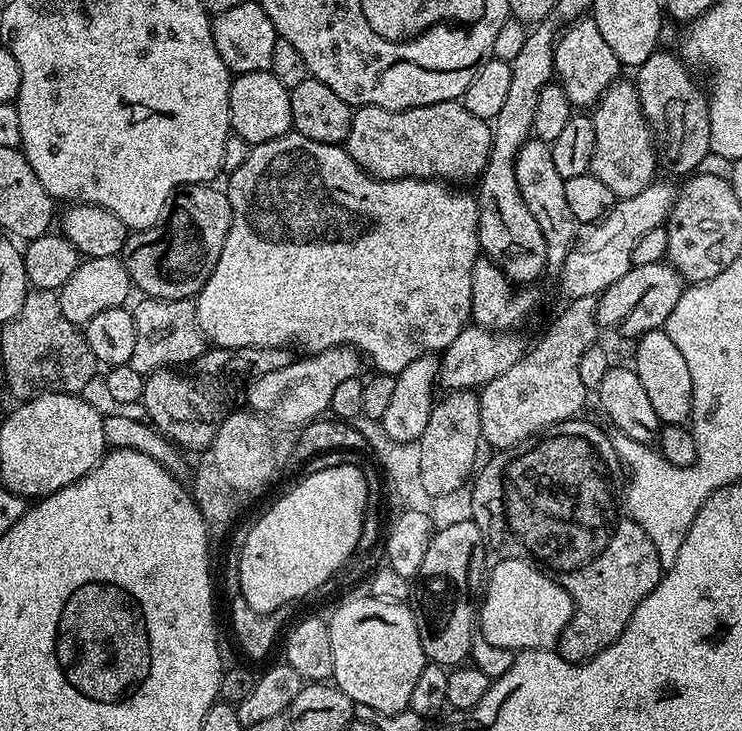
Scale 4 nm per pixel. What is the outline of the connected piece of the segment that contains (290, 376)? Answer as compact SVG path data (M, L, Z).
M347 346L327 348L303 358L293 359L292 363L282 366L282 370L262 374L262 378L248 385L247 407L264 418L271 418L277 425L303 426L323 417L329 411L330 397L334 395L338 382L346 382L346 378L361 375L360 360L362 361L361 353Z

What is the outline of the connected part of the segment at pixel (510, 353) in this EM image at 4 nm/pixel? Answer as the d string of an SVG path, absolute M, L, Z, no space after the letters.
M469 323L439 357L439 387L444 390L479 390L494 378L498 378L498 374L510 370L510 366L514 366L514 362L518 362L526 351L526 344L516 334L512 330L492 331L481 328L476 323Z

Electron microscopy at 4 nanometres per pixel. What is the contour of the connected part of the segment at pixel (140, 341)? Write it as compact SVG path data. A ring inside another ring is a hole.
M141 297L140 302L132 308L132 317L135 326L135 342L133 353L129 360L132 369L147 376L161 368L180 366L186 362L197 361L201 354L208 349L207 337L200 329L197 322L197 308L195 299L154 299L152 297Z

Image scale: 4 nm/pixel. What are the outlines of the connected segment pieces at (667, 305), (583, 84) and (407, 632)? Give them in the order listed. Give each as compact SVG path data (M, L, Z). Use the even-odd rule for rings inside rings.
M667 262L650 266L633 264L614 286L600 293L596 302L596 323L601 329L617 328L624 336L639 338L650 330L664 327L685 287L684 277Z
M590 18L572 21L557 35L554 62L555 75L558 83L566 90L566 98L570 98L572 105L580 110L587 109L584 108L587 104L595 105L601 99L599 96L603 97L609 86L621 79L620 60L614 58L614 50L610 50L609 44L602 39L598 26Z
M364 594L357 600L338 605L336 613L328 620L328 629L330 651L334 654L331 679L351 698L353 704L371 706L383 712L401 712L408 707L410 693L414 690L414 682L418 682L418 674L422 674L426 657L418 638L416 619L412 617L412 609L407 603L382 602L371 594Z

